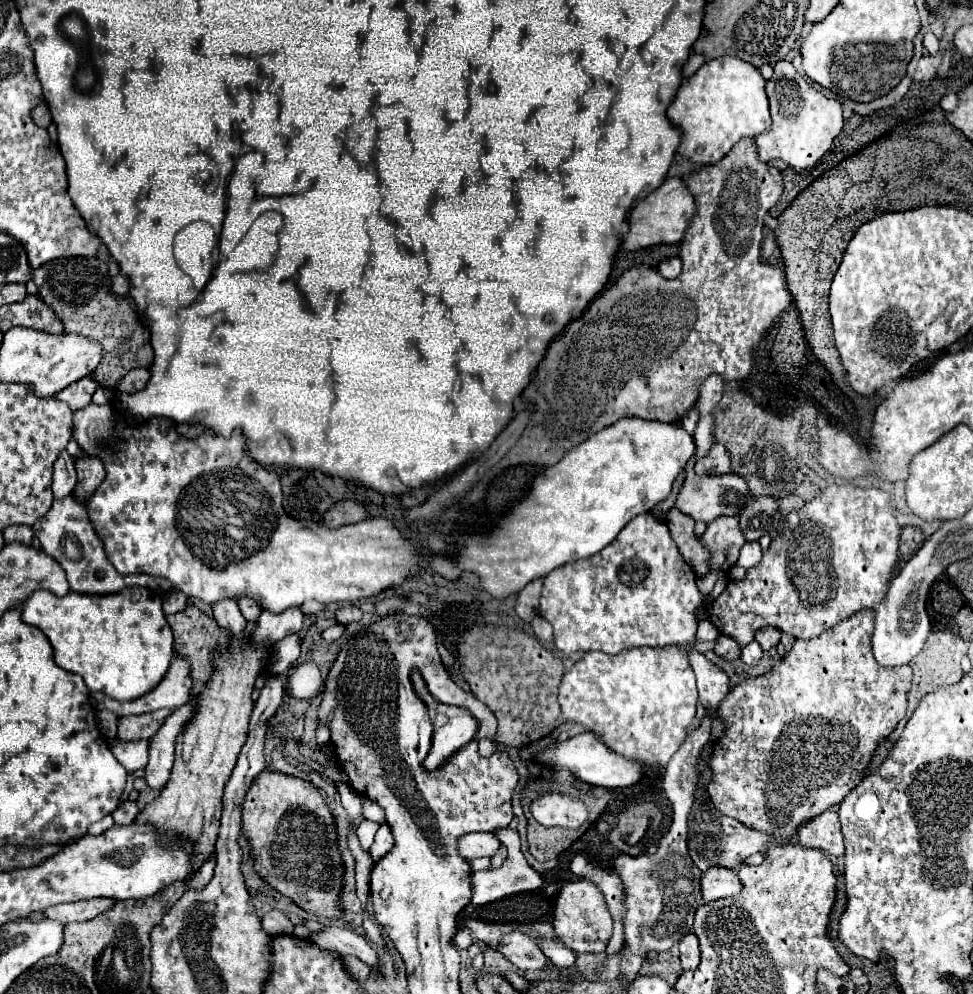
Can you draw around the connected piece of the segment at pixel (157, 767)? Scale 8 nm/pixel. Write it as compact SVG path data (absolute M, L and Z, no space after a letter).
M193 704L179 706L173 716L169 716L163 724L163 728L151 738L151 748L149 748L149 764L145 768L145 782L153 790L165 788L171 766L173 766L173 744L181 728L189 722L193 716Z

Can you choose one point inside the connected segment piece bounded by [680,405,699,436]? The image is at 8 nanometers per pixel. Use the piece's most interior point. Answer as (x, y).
(689, 421)

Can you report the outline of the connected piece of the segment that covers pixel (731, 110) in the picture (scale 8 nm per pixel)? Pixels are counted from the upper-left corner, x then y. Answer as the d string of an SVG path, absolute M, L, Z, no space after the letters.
M723 56L703 64L691 78L683 80L675 92L667 118L681 130L677 152L691 162L715 164L741 138L755 138L771 126L769 102L765 96L765 78L757 68L739 58Z

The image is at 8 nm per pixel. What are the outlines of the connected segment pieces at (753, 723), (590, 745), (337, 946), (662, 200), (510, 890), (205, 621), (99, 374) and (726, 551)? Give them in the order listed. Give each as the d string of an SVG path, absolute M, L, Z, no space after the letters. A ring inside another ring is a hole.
M861 610L861 612L853 614L851 618L843 620L841 624L821 632L821 636L817 636L813 640L795 640L795 644L787 652L787 656L779 664L775 664L767 674L757 676L757 678L747 678L747 680L739 682L735 688L731 688L731 692L725 696L725 700L719 706L719 718L727 724L727 730L723 732L723 736L719 736L715 740L713 754L707 760L707 764L713 772L713 778L707 786L707 794L709 794L711 804L721 814L731 816L731 818L739 820L741 824L745 824L745 826L749 826L757 832L771 832L771 836L775 836L777 842L789 842L789 836L793 836L793 828L799 828L801 824L813 820L815 816L823 814L831 806L837 806L849 794L849 790L853 790L865 778L865 770L871 764L875 748L883 742L883 738L887 738L895 730L899 720L905 716L907 692L909 692L911 676L913 676L909 666L883 668L877 662L873 662L871 634L873 634L873 612L871 610ZM807 720L821 720L821 722L829 722L829 724L803 724Z
M591 732L575 736L575 738L569 738L563 744L555 742L551 748L541 752L537 756L537 760L543 762L543 764L549 764L549 766L563 766L563 768L571 770L583 782L595 784L595 786L605 786L605 788L627 788L627 786L637 784L643 778L643 764L641 762L623 758L621 754L617 754L609 746L605 746Z
M327 926L325 932L313 934L311 940L313 940L315 944L319 944L321 948L329 948L329 950L333 950L333 952L339 952L341 956L345 956L345 954L355 954L357 958L361 958L363 962L367 962L371 968L379 964L377 952L373 950L371 942L365 940L363 936L355 934L353 930L337 928L337 926Z
M667 178L657 190L653 190L647 198L639 200L637 206L629 214L629 232L621 242L621 250L639 250L655 244L679 244L685 228L689 226L691 216L695 214L695 202L691 192L681 180Z
M505 828L505 830L499 830L495 834L507 846L507 852L509 854L507 854L507 860L503 862L501 868L487 870L487 872L473 872L471 874L471 882L473 882L473 904L475 906L483 906L487 902L495 902L499 898L513 896L513 894L519 894L519 892L531 892L531 890L537 890L543 884L543 876L539 872L535 872L527 864L523 852L521 852L521 842L517 838L517 832L511 830L511 828Z
M187 604L187 608L177 612L177 614L169 614L167 622L169 622L169 626L173 630L173 636L175 636L175 652L181 652L183 656L187 656L191 660L191 678L193 678L191 694L197 696L205 688L205 682L211 676L209 672L213 672L213 666L211 666L213 650L219 644L225 644L229 640L229 632L225 632L225 628L221 628L209 614L201 612L193 604Z
M57 258L33 270L33 282L39 288L41 300L61 318L65 332L75 332L97 340L103 346L103 360L95 368L93 378L103 388L115 390L125 372L133 368L151 368L153 348L149 328L145 326L135 302L125 296L125 308L119 308L119 296L111 290L111 276L107 264L99 258Z
M719 516L711 524L707 524L701 540L709 552L709 570L713 572L731 568L739 558L741 546L745 544L735 516Z

